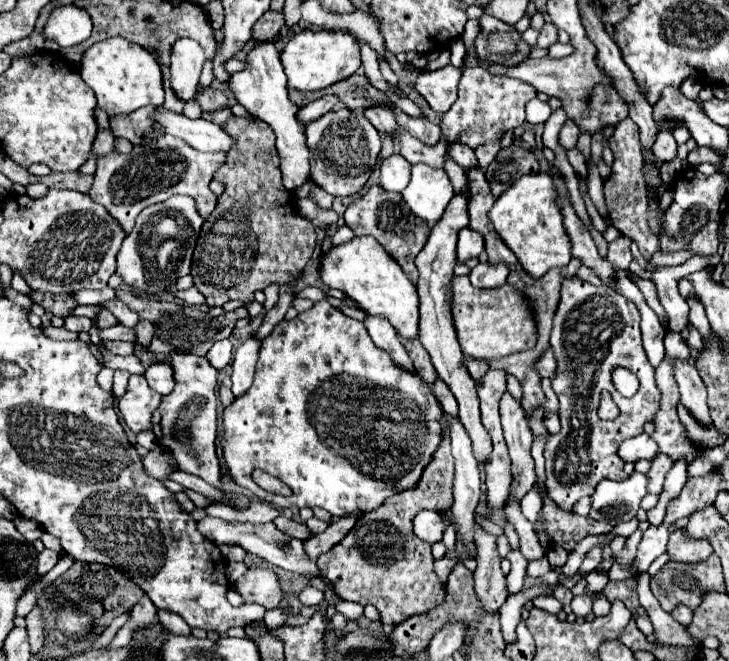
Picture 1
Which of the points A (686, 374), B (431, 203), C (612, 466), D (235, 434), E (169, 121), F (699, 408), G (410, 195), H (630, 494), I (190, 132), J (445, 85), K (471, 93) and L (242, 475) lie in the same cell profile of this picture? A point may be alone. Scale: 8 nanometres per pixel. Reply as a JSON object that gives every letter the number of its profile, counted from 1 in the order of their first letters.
{"A":1,"B":2,"C":3,"D":4,"E":5,"F":1,"G":2,"H":6,"I":5,"J":7,"K":8,"L":4}

